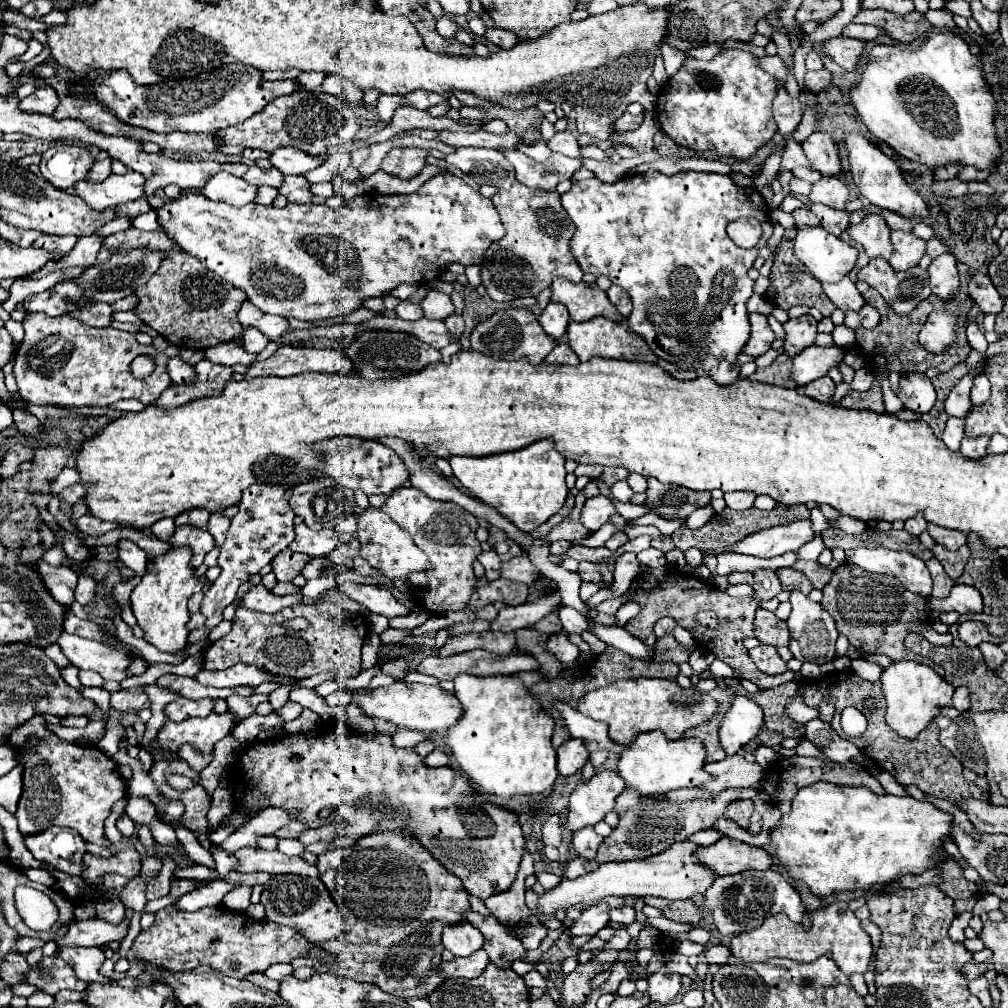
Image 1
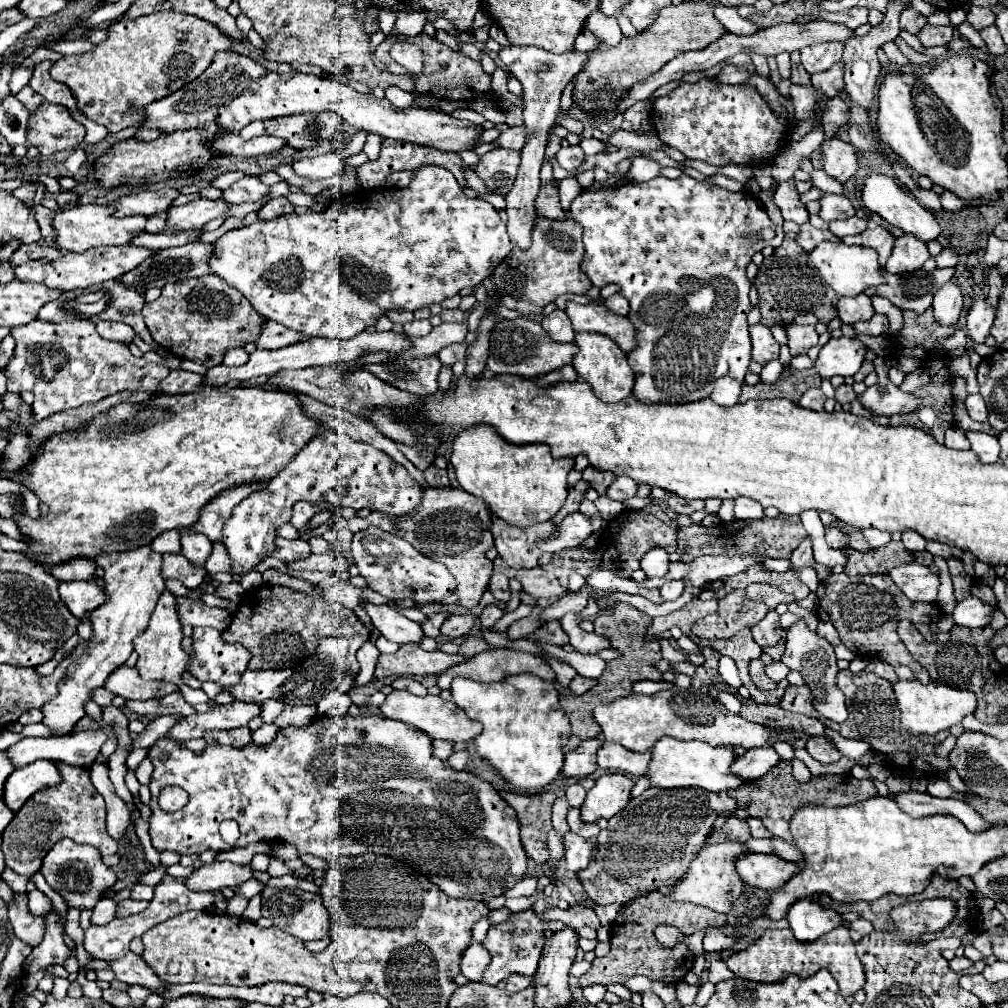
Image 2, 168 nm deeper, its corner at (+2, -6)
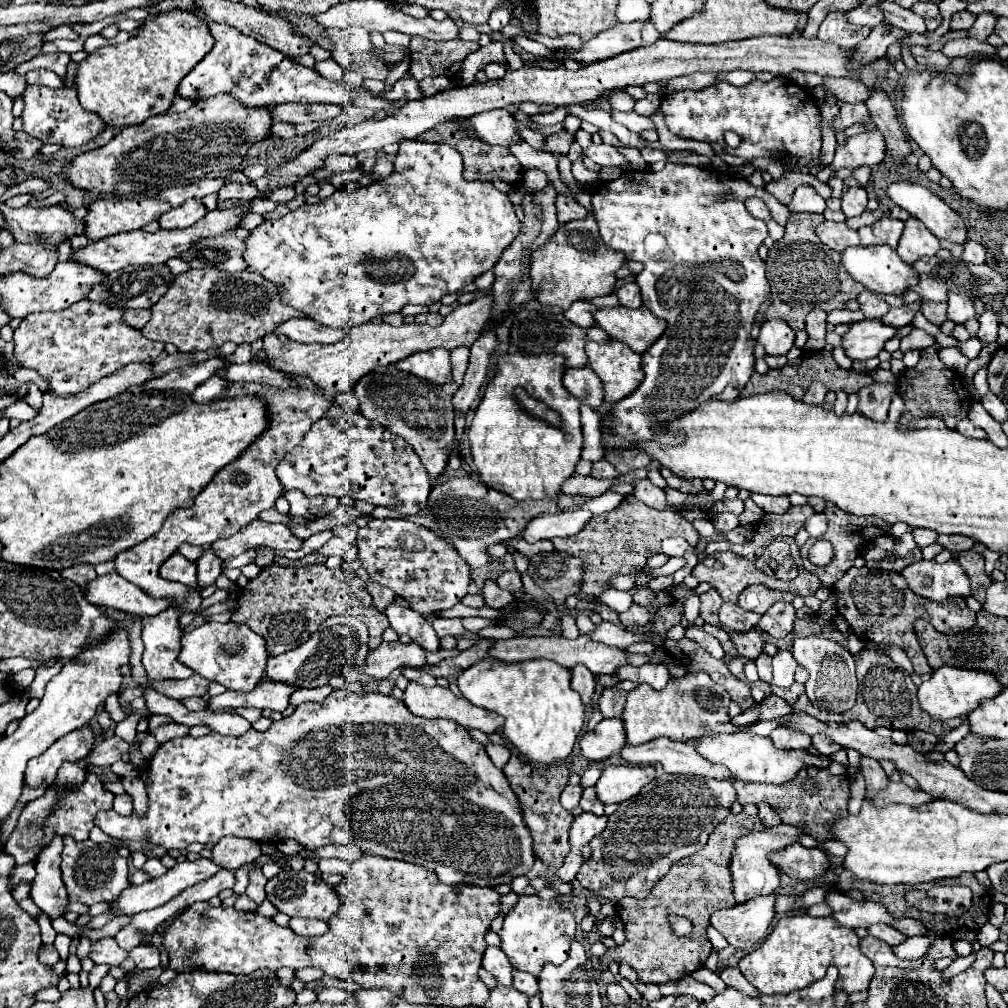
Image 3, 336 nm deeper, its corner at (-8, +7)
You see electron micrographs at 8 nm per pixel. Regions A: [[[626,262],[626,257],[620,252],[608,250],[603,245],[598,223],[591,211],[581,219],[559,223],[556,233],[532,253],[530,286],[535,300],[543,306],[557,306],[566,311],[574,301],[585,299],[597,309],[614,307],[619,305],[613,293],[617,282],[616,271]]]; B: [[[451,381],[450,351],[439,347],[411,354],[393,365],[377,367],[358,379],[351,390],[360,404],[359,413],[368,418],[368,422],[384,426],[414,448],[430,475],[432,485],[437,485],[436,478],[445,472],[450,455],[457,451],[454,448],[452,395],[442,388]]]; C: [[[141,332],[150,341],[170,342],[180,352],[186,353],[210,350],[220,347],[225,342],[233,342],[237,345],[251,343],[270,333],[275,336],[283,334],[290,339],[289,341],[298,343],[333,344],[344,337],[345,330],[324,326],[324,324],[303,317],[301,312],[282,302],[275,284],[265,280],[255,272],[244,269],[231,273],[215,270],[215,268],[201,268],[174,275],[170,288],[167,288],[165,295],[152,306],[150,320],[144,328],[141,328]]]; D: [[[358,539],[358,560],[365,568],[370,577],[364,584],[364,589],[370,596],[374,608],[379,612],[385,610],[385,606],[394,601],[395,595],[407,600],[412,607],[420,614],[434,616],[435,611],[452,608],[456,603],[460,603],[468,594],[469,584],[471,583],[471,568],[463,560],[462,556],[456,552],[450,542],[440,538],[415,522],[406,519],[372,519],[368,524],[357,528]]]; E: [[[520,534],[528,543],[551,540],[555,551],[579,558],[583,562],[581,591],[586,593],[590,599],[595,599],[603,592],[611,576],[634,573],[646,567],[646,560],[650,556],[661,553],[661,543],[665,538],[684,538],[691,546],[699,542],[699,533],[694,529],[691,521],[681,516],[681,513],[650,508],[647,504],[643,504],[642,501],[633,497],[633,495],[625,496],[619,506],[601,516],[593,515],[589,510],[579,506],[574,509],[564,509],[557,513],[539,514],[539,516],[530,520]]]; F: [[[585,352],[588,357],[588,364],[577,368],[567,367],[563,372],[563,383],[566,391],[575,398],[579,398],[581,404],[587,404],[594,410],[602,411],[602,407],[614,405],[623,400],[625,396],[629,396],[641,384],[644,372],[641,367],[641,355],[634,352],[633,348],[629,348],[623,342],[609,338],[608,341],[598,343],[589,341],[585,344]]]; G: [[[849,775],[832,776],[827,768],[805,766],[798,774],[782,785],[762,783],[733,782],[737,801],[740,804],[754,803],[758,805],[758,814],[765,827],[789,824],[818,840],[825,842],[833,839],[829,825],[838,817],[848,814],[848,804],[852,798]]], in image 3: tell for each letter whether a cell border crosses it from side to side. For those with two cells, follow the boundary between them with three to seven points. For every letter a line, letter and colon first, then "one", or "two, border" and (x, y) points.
A: two, border (612, 293), (598, 295), (585, 299)
B: two, border (393, 366), (401, 371), (407, 371), (441, 385)
C: two, border (302, 317), (295, 316), (282, 321), (273, 332)
D: two, border (369, 581), (379, 582), (389, 587), (395, 594)
E: two, border (593, 515), (576, 534), (566, 537), (556, 536), (551, 540)
F: two, border (588, 363), (589, 367), (601, 381), (604, 391), (602, 399), (604, 405)
G: two, border (756, 804), (766, 803), (779, 817), (781, 822)

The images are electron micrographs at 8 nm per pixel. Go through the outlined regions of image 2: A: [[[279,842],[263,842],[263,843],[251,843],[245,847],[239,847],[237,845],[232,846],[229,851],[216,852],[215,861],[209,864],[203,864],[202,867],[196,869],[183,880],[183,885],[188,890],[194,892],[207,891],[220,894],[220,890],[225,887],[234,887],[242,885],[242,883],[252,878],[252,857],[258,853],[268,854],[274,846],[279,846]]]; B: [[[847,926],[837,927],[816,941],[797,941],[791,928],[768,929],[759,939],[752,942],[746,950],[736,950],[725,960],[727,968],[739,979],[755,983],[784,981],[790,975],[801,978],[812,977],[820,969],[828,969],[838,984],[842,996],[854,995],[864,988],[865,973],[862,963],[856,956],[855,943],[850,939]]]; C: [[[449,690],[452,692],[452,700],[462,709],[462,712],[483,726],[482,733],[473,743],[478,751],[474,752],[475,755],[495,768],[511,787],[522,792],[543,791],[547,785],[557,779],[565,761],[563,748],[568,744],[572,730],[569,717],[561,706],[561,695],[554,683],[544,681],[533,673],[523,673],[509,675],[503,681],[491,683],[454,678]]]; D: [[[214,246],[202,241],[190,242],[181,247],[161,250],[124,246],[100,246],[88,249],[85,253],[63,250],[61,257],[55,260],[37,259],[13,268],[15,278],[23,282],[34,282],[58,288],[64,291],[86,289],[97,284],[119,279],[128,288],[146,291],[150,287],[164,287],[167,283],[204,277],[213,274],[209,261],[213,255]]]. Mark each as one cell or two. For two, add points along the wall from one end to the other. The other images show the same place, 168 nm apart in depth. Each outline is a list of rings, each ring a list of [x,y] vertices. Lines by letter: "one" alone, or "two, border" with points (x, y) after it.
A: two, border (215, 861), (227, 860), (236, 864), (250, 865)
B: one
C: one
D: two, border (157, 251), (137, 265), (118, 278)

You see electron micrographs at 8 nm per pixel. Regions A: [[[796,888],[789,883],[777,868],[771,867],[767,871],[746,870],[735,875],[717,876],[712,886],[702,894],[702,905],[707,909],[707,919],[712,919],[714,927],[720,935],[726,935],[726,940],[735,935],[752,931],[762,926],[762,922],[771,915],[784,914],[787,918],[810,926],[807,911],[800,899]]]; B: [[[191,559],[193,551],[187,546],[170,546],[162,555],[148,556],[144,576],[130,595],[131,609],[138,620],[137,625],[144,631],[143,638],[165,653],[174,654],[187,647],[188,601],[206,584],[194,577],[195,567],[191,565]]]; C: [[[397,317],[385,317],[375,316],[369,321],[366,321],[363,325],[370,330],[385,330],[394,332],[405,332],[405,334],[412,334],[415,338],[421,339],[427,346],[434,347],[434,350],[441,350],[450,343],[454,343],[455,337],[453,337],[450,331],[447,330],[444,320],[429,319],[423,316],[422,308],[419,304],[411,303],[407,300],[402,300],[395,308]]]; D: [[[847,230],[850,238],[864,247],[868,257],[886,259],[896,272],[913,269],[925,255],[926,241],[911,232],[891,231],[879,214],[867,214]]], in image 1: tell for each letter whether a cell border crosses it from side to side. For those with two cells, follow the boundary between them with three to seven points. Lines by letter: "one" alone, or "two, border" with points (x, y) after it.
A: one
B: one
C: two, border (423, 316), (413, 320), (397, 317)
D: two, border (891, 231), (889, 237), (893, 250), (892, 254), (886, 259)

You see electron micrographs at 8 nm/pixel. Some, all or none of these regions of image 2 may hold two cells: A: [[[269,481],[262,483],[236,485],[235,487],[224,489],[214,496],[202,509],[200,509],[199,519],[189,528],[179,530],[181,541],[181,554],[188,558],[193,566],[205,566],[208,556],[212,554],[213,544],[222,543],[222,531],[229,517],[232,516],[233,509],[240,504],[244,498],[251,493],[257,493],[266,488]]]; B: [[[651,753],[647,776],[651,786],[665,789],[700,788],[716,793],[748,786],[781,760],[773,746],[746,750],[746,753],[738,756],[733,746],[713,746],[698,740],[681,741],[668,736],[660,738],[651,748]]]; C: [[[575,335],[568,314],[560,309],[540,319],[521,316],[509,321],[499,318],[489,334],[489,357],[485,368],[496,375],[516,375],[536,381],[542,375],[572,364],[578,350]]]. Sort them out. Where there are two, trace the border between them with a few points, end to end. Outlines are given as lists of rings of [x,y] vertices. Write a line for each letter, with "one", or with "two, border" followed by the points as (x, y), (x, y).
A: two, border (188, 529), (193, 532), (202, 533), (213, 543)
B: two, border (739, 756), (729, 768), (742, 779), (752, 780)
C: two, border (540, 319), (543, 330), (553, 340), (558, 342), (574, 342)

